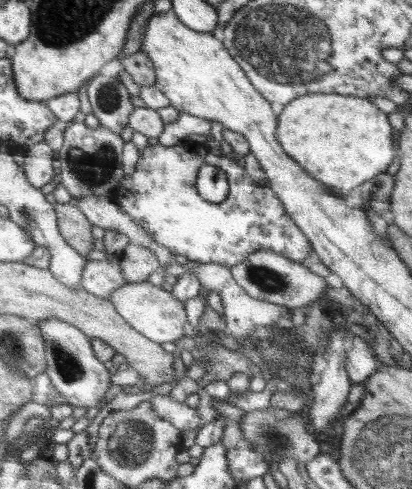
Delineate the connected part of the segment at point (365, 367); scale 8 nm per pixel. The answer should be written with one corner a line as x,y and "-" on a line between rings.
354,336
349,341
348,358
346,359
345,368
348,377
351,379
351,385
365,382
368,377
379,370
382,365
377,356
374,355
372,347
360,336

